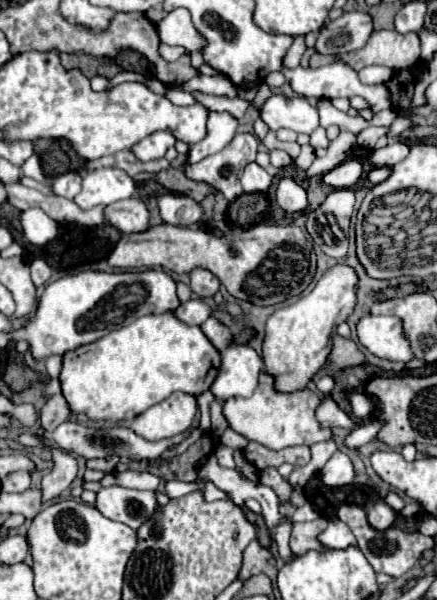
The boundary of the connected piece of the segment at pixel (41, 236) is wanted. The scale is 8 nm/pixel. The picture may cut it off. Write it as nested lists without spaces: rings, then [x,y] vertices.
[[[29,208],[21,214],[25,238],[33,246],[45,246],[59,234],[59,224],[47,216],[41,208]]]

